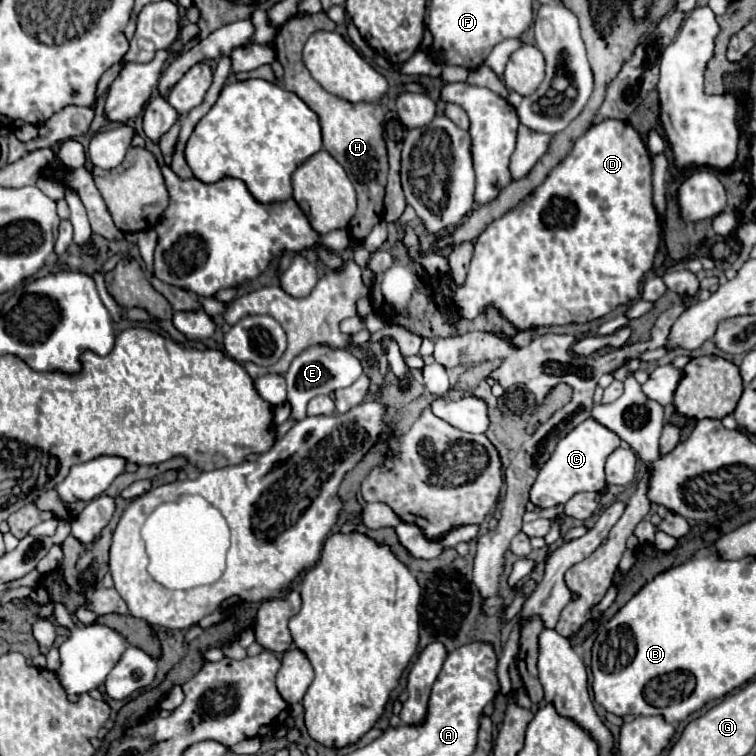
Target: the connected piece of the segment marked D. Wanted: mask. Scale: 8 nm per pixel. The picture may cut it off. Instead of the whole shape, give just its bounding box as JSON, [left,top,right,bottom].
[454,120,660,330]

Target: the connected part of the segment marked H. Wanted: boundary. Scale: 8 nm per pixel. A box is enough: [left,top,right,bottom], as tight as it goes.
[274,14,388,242]

